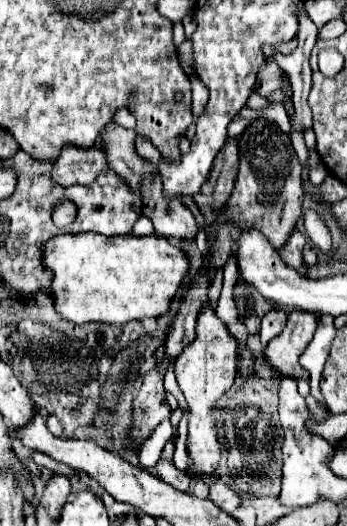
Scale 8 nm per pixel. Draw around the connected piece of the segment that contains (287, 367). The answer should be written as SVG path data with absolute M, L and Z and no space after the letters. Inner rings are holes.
M295 309L289 313L287 327L281 335L265 347L265 359L277 375L291 375L293 379L309 379L309 371L301 367L299 357L311 341L319 325L319 313Z

